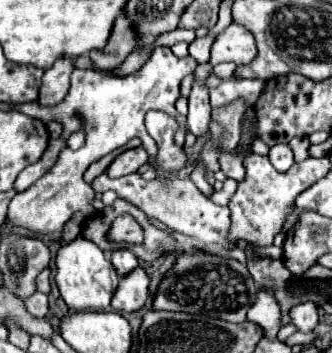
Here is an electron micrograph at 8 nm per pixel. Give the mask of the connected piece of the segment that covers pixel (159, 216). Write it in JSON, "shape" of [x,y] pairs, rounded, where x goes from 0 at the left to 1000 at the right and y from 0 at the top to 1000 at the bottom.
{"shape":[[[416,487],[367,499],[367,504],[331,504],[325,493],[301,493],[277,516],[277,533],[283,533],[283,544],[301,544],[301,550],[319,538],[343,538],[361,561],[392,567],[422,595],[434,595],[452,618],[500,635],[524,657],[584,669],[620,691],[657,691],[657,697],[669,691],[687,708],[705,703],[705,691],[687,691],[675,680],[675,669],[693,646],[693,595],[681,584],[657,584],[657,578],[633,572],[566,504],[494,504],[494,510],[446,516]]]}

